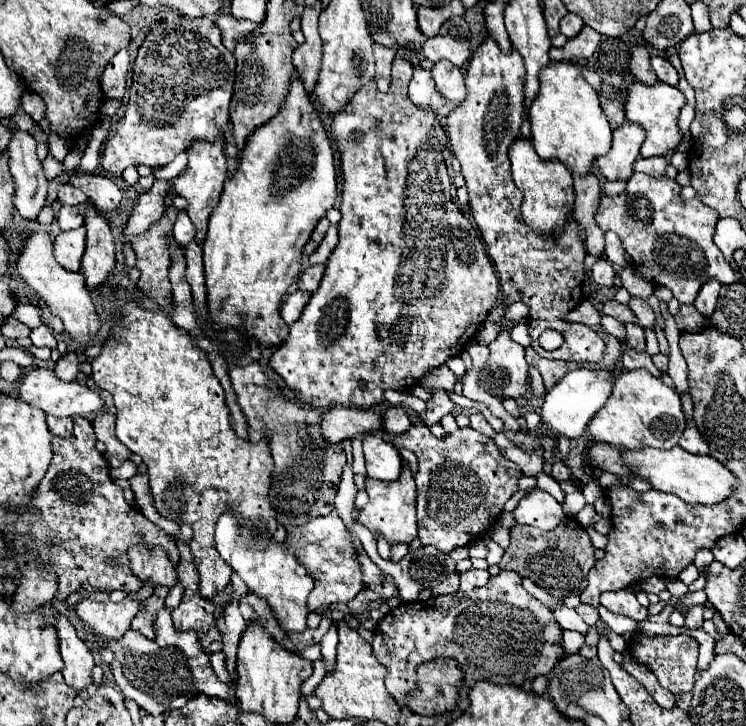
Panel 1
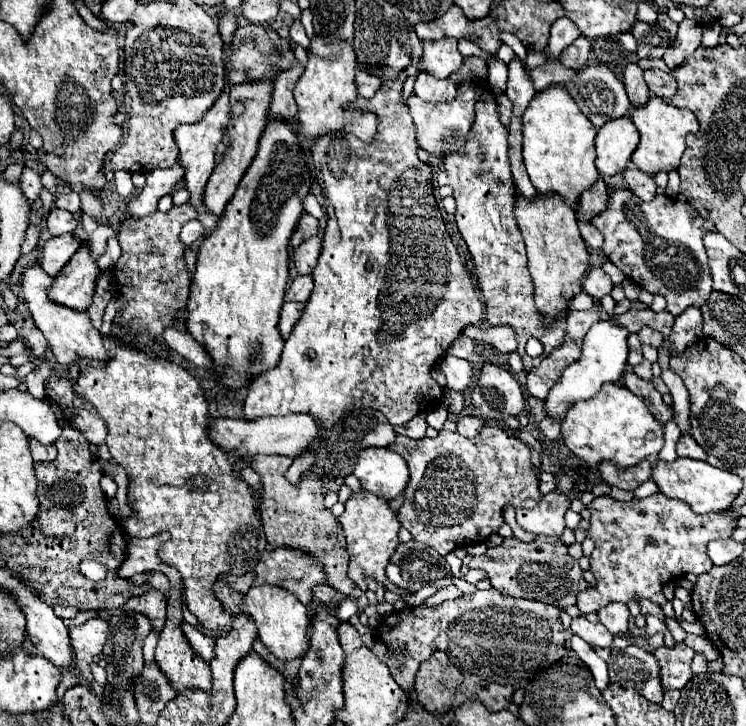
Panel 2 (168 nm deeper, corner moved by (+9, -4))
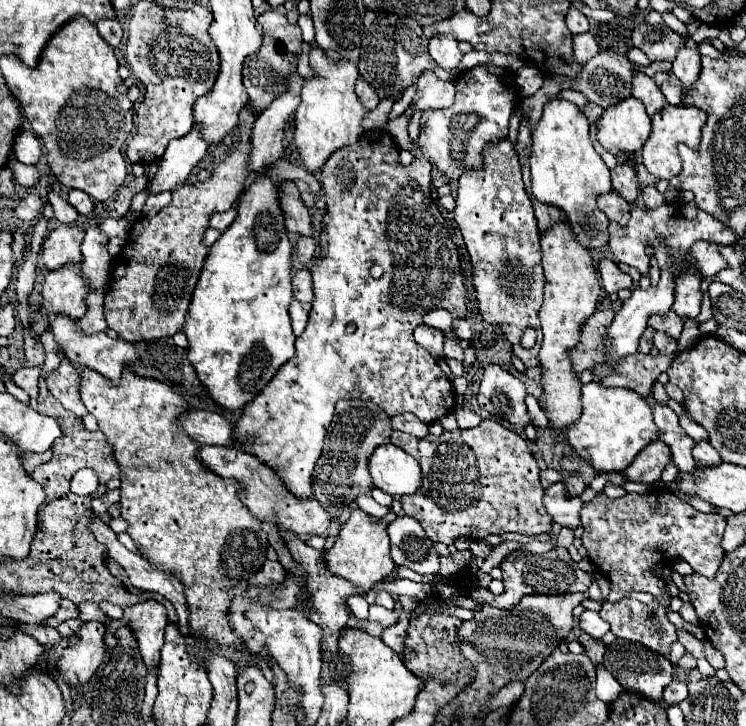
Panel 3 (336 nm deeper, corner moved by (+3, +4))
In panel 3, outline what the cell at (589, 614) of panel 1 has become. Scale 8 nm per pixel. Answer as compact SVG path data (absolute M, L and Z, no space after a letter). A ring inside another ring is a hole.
M584 610L580 614L580 628L590 634L592 638L600 638L604 636L608 630L610 630L610 624L606 620L600 618L598 612L592 612L592 610Z

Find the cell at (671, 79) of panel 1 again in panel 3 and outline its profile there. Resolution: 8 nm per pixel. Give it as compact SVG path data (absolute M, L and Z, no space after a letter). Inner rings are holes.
M660 72L660 74L656 74L654 76L654 82L662 90L662 94L666 96L666 102L670 106L680 106L682 104L680 80L676 80L676 76L672 76L672 72Z

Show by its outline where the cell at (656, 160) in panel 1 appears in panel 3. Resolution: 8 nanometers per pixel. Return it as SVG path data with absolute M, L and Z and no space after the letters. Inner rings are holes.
M648 186L648 188L642 188L642 204L646 208L658 208L660 204L664 204L664 196L656 190L656 186Z

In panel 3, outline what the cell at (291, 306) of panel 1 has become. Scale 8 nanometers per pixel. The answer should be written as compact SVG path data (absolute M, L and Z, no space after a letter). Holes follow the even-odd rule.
M292 300L290 318L292 318L292 328L294 328L296 336L300 336L304 332L306 322L308 322L308 314L310 314L310 304L302 304L298 300Z

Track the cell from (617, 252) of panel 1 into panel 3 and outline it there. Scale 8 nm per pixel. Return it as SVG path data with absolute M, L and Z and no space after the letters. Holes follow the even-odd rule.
M550 100L544 106L542 120L532 132L532 194L536 200L548 206L556 206L566 212L576 242L588 250L600 250L608 244L608 224L604 212L596 206L598 196L608 194L610 170L594 150L590 140L590 126L586 116L566 100Z

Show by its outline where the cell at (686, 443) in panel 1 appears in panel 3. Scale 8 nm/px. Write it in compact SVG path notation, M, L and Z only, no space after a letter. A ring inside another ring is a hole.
M704 440L704 442L696 442L692 454L694 454L696 466L706 466L706 468L710 468L710 466L716 466L716 464L722 462L720 456L718 456L718 452L712 448L712 444L710 444L708 440Z

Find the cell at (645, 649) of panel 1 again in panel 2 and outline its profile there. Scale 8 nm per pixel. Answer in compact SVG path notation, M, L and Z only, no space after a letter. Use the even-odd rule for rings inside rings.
M674 644L672 648L660 646L652 650L660 666L660 682L664 690L682 690L692 678L694 650L686 644Z

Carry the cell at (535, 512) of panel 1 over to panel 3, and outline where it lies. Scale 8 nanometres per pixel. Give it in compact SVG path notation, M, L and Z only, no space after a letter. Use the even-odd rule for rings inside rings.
M556 482L544 492L544 506L548 514L554 518L554 522L558 522L560 526L572 530L580 526L582 500L580 496L570 496L564 482Z

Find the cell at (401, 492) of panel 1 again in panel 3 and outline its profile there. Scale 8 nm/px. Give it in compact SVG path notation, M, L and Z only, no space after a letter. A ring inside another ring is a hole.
M352 510L348 522L336 536L334 546L324 556L326 568L344 580L350 580L358 588L358 594L366 594L374 584L382 582L384 578L390 578L396 568L396 564L390 558L390 538L386 534L386 522L374 520L378 518L362 510Z

